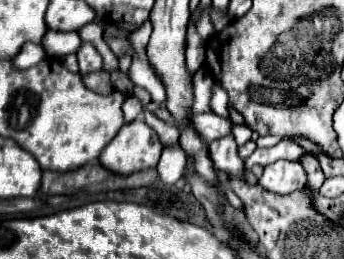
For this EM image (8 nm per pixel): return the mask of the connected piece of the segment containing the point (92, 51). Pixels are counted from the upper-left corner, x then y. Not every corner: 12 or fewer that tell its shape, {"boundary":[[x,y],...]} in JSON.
{"boundary":[[92,43],[78,49],[80,73],[102,69],[102,57]]}

